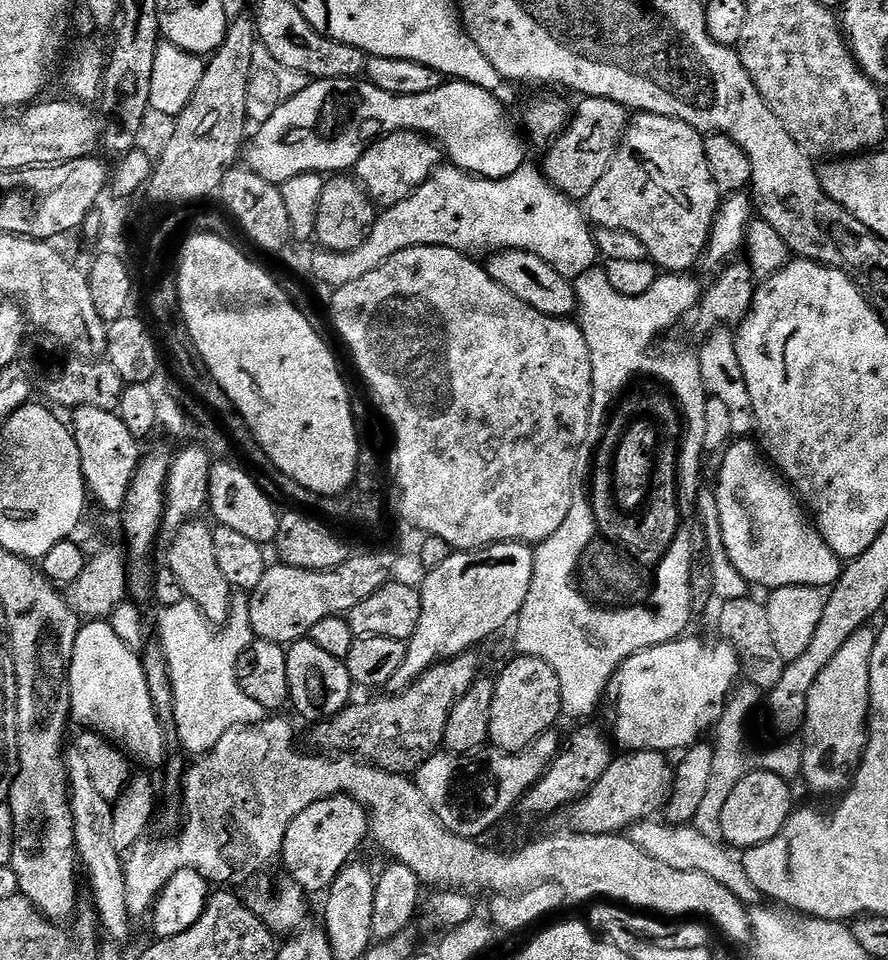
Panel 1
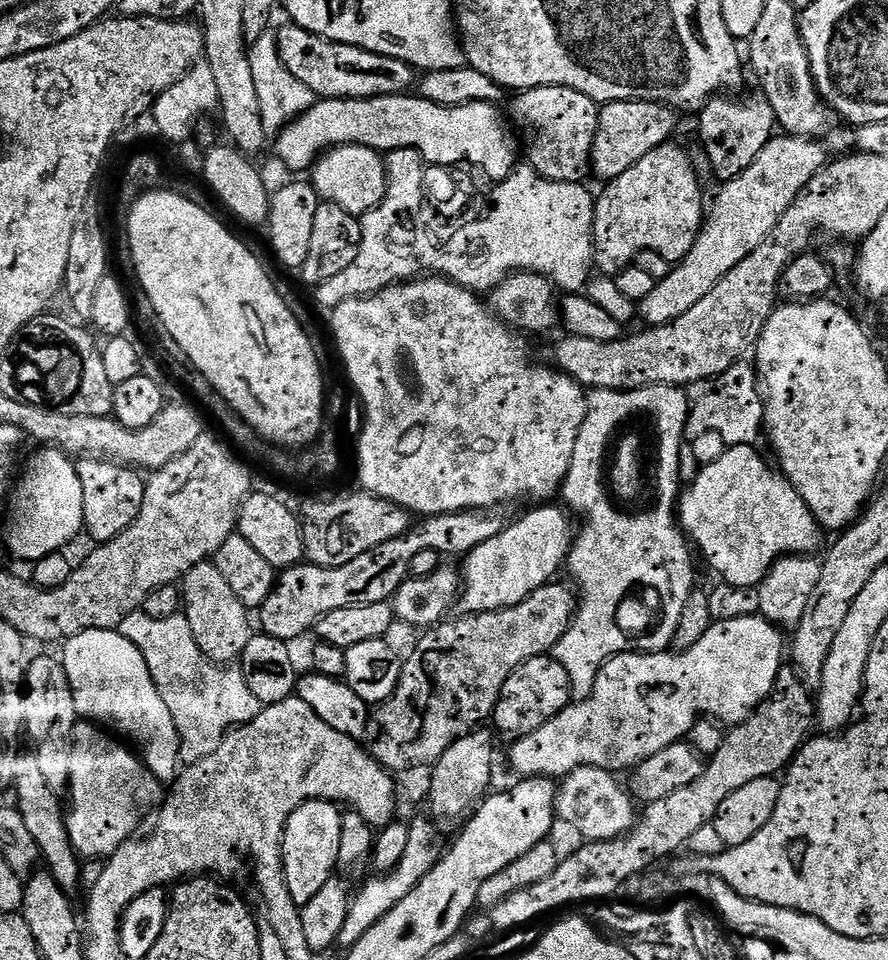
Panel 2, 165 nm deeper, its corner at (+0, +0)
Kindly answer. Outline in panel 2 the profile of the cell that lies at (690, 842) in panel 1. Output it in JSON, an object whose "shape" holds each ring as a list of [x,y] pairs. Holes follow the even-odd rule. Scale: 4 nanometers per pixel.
{"shape":[[[579,768],[563,777],[556,798],[556,813],[585,841],[618,840],[632,831],[638,819],[638,808],[629,789],[619,784],[613,773],[601,768]]]}

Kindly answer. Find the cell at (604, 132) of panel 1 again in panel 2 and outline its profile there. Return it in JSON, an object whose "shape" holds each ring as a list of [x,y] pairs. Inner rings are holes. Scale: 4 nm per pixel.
{"shape":[[[616,100],[605,104],[600,109],[598,134],[592,147],[591,171],[601,176],[601,181],[616,180],[630,166],[642,162],[650,150],[658,150],[669,143],[676,132],[677,109],[667,104],[650,102],[649,100]]]}

